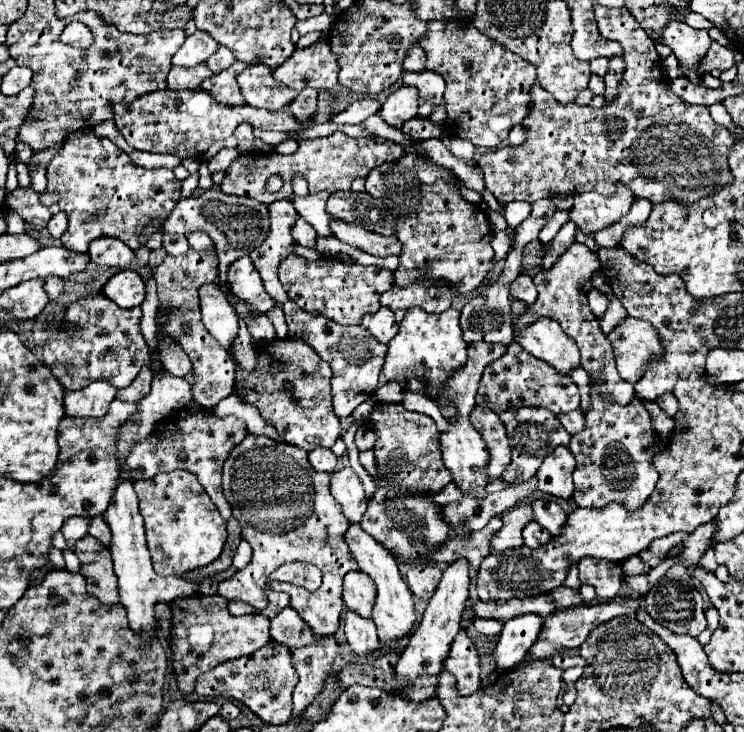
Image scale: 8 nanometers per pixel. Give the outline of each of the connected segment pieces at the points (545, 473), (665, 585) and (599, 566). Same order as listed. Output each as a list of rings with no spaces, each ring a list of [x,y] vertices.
[[[557,446],[537,470],[539,492],[553,494],[559,498],[569,498],[573,494],[573,474],[575,458],[565,446]]]
[[[675,564],[667,570],[667,574],[647,592],[647,612],[649,616],[659,622],[661,626],[669,628],[673,634],[687,634],[687,636],[699,636],[707,628],[705,622],[705,602],[701,596],[701,590],[697,582],[691,578],[687,568],[683,564]]]
[[[583,558],[583,562],[579,562],[577,566],[579,566],[581,584],[593,586],[601,602],[611,602],[621,594],[625,578],[621,564],[599,558]]]

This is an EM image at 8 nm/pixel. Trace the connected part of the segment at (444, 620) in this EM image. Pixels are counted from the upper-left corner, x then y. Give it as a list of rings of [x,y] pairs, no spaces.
[[[459,558],[451,564],[447,564],[447,568],[443,570],[443,578],[433,594],[433,598],[429,600],[429,606],[419,622],[419,626],[413,630],[411,634],[411,642],[407,644],[407,648],[403,650],[395,672],[399,676],[399,680],[415,680],[419,674],[439,674],[441,666],[443,666],[443,658],[447,658],[447,646],[451,646],[451,640],[455,638],[455,634],[461,628],[461,618],[469,600],[469,564],[465,558]]]

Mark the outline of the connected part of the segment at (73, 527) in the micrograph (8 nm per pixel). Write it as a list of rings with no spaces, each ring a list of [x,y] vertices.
[[[85,516],[67,518],[67,522],[63,524],[63,530],[61,530],[61,532],[63,532],[65,540],[67,540],[67,548],[69,548],[69,550],[73,550],[75,542],[87,534],[87,530],[89,530],[89,526],[91,526],[91,520],[93,520],[93,518],[85,518]]]

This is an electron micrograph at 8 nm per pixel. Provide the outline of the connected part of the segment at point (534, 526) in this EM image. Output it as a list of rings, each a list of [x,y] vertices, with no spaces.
[[[529,522],[525,528],[523,528],[523,540],[529,548],[535,548],[535,546],[541,546],[547,538],[551,538],[551,534],[547,534],[547,530],[543,530],[543,526],[539,526],[537,522]]]

